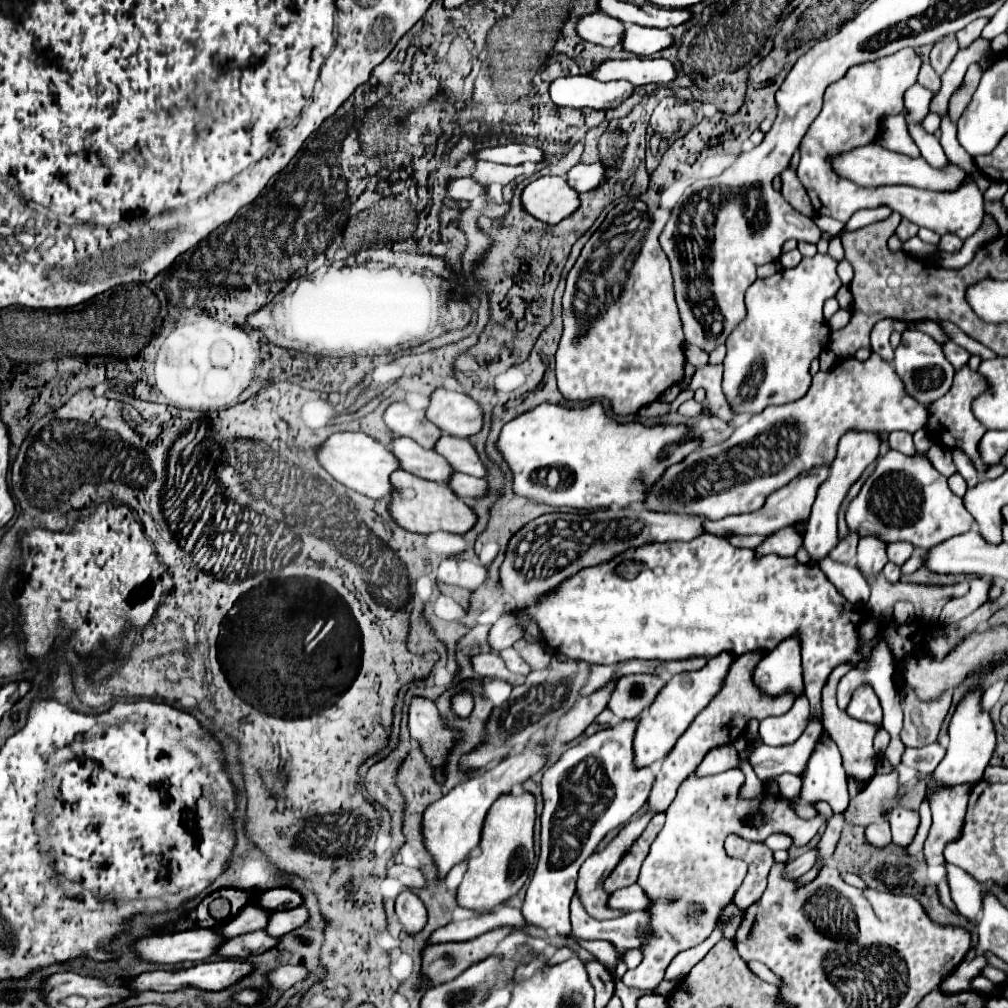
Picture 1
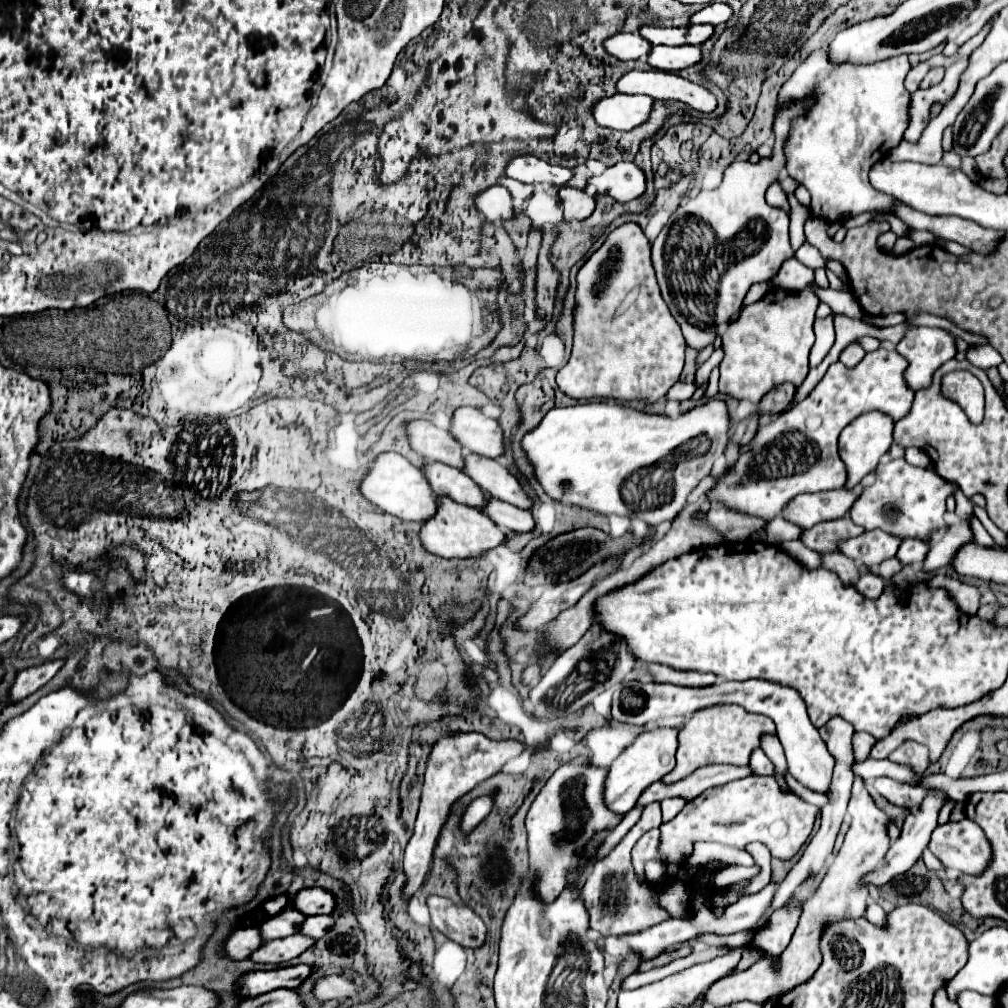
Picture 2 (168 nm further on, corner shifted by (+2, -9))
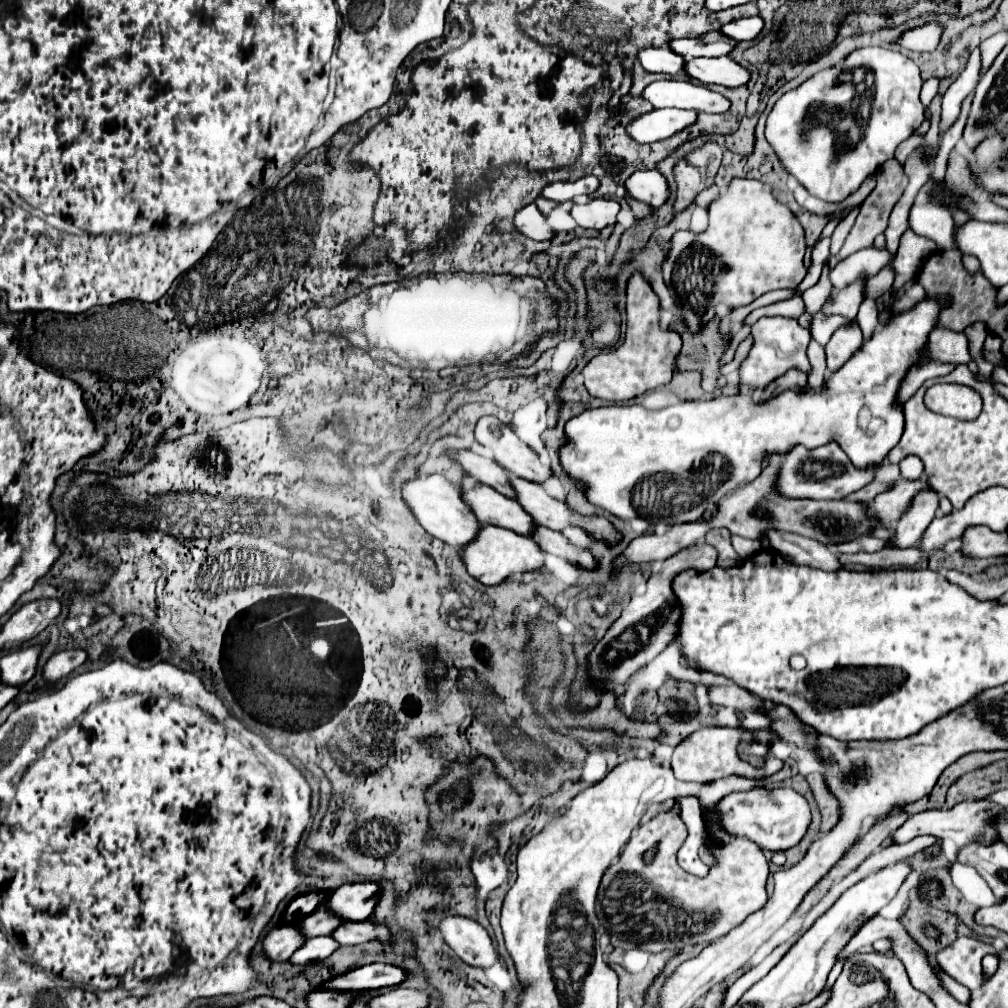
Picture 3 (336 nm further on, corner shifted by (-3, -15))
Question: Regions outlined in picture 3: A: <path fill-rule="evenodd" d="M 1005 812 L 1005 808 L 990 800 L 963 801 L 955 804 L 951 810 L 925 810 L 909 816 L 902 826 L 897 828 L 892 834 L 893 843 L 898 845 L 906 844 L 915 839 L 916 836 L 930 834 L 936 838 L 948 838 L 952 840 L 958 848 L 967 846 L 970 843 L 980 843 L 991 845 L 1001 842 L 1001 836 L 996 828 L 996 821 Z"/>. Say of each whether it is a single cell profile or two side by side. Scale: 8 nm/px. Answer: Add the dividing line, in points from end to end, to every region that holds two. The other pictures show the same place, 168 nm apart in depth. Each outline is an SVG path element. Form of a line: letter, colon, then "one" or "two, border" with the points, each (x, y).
A: one

